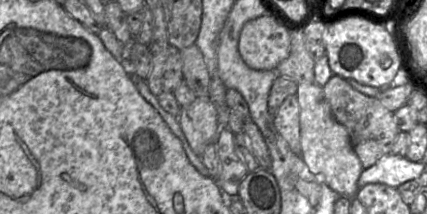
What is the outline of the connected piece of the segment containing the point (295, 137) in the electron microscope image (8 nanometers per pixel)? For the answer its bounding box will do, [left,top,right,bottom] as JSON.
[273,95,301,155]

